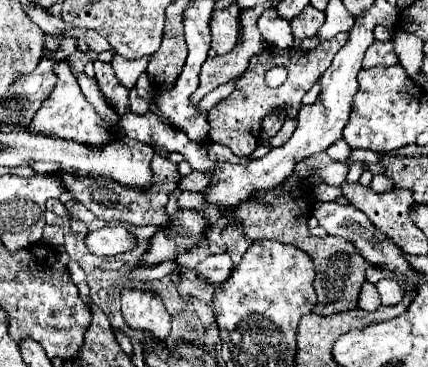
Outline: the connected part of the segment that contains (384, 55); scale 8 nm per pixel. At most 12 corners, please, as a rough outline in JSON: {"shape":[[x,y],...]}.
{"shape":[[374,42],[364,54],[364,68],[390,66],[398,58],[394,42]]}

